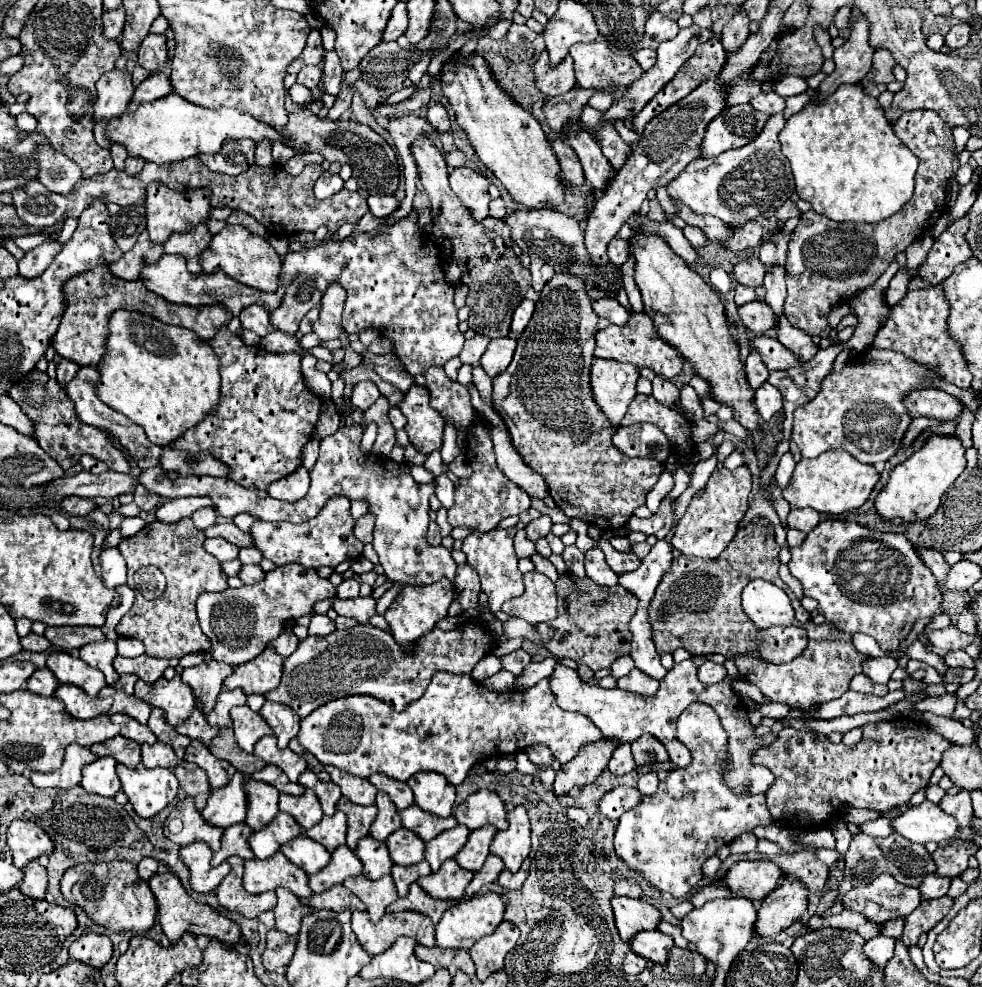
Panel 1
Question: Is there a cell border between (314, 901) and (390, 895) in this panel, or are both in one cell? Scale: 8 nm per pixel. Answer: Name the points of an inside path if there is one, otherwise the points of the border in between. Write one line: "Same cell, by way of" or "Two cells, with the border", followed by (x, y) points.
Two cells, with the border (342, 883), (354, 896), (362, 900), (365, 904), (365, 911)

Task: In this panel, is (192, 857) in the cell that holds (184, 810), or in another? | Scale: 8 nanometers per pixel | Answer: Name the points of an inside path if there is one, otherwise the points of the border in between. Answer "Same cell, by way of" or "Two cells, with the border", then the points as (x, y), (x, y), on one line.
Two cells, with the border (181, 849), (184, 846), (188, 846), (188, 844), (200, 841), (205, 842), (213, 853)

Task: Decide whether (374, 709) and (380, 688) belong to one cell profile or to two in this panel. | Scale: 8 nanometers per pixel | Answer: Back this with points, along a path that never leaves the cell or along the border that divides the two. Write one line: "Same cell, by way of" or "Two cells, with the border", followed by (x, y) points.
Two cells, with the border (320, 708), (320, 706), (338, 698), (366, 695), (383, 700), (395, 711), (403, 711), (407, 705), (422, 697), (434, 676)

